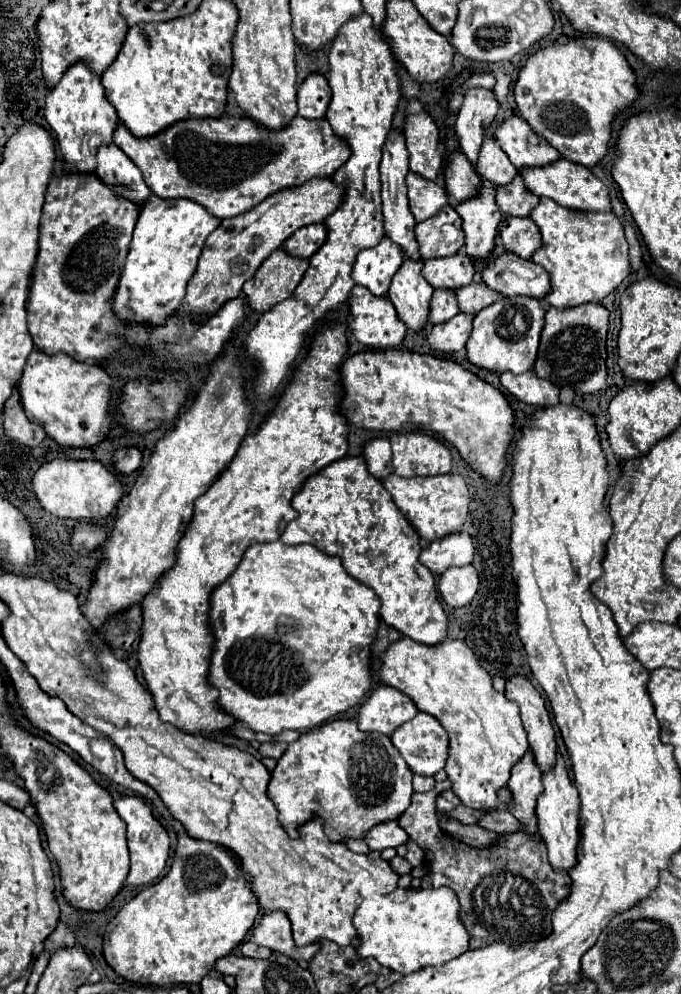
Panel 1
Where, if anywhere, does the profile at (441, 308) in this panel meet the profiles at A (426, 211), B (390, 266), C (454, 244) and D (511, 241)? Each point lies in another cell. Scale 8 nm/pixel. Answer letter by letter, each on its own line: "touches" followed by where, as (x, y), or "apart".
A: apart
B: apart
C: apart
D: apart

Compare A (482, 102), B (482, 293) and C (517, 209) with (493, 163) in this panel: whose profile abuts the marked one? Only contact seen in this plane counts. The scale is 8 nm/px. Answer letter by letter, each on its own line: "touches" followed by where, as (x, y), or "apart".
A: touches (478, 151)
B: apart
C: touches (508, 183)

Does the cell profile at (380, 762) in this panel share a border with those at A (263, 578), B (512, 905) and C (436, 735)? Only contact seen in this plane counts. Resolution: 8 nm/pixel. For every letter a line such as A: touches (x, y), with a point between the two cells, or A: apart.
A: touches (315, 728)
B: touches (406, 807)
C: touches (400, 755)

